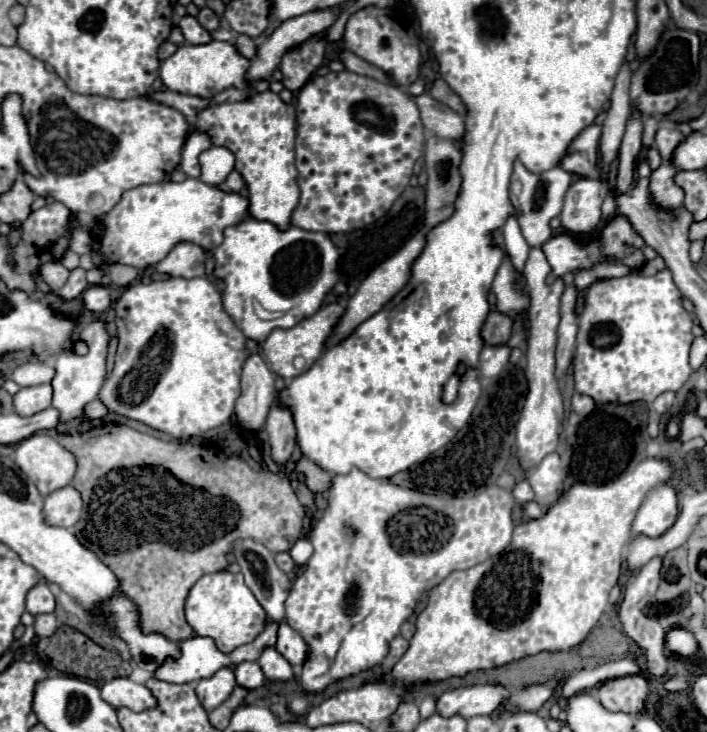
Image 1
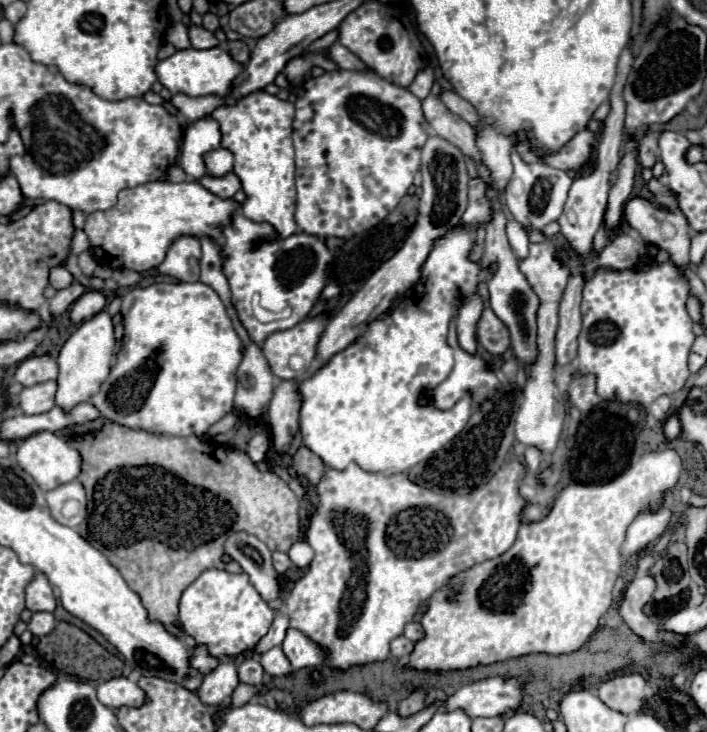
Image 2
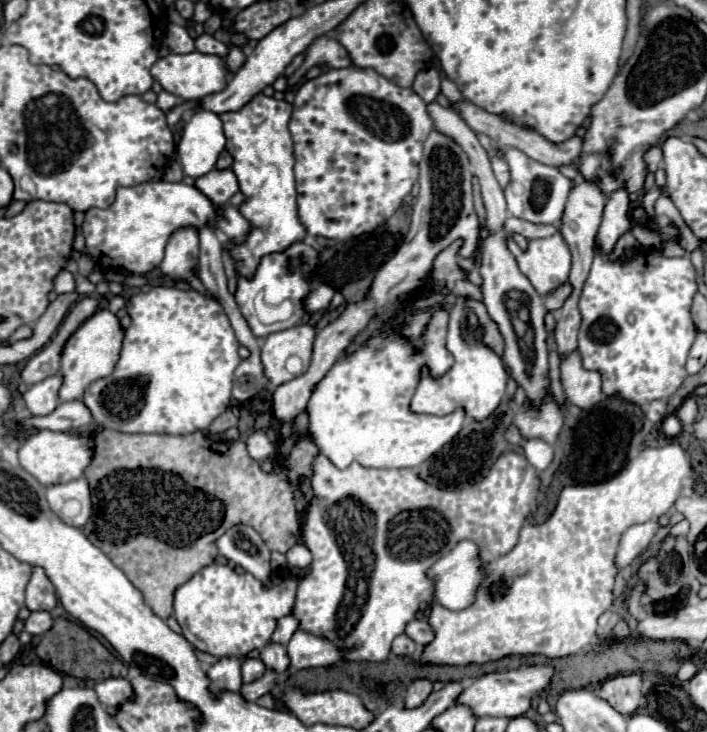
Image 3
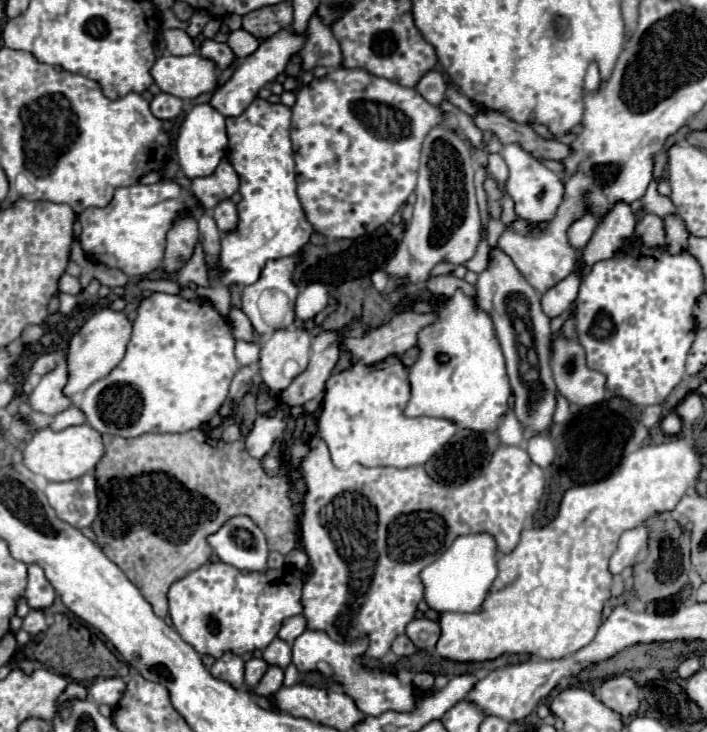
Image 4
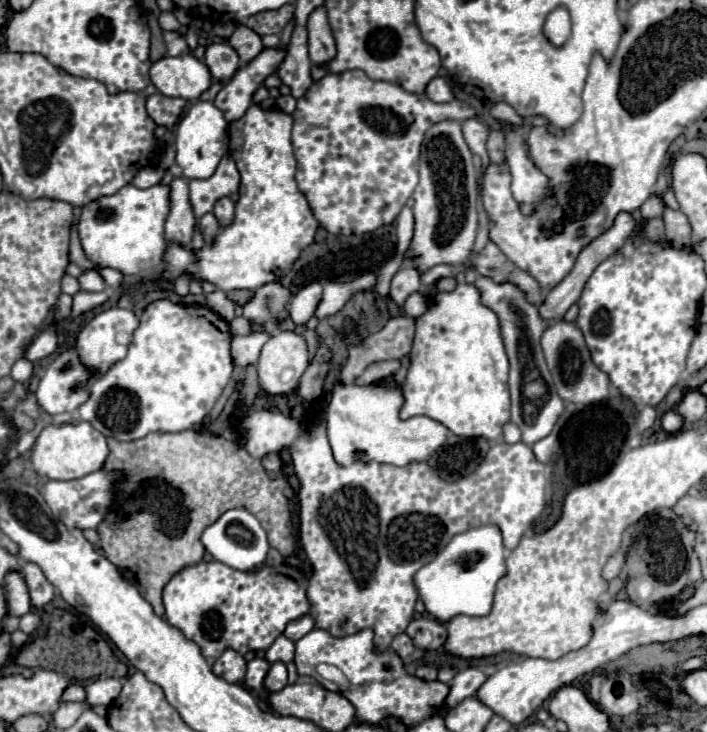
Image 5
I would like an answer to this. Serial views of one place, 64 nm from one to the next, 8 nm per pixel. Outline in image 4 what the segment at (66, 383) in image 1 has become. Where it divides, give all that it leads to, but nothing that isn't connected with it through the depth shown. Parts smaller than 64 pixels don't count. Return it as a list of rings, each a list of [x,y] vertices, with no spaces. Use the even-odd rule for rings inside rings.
[[[102,308],[94,312],[68,342],[66,348],[68,384],[62,390],[64,396],[70,398],[76,392],[84,392],[92,382],[108,376],[112,368],[124,358],[124,348],[128,344],[130,332],[132,332],[132,324],[122,312],[114,312],[112,308]]]

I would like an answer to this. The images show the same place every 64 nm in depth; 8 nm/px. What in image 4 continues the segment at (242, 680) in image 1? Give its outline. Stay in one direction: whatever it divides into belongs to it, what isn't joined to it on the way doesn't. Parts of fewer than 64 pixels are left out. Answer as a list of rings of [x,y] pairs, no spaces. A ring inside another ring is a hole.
[[[262,658],[248,660],[246,666],[244,666],[244,682],[246,682],[246,686],[254,688],[260,682],[260,678],[264,676],[266,670],[268,670],[268,664]]]

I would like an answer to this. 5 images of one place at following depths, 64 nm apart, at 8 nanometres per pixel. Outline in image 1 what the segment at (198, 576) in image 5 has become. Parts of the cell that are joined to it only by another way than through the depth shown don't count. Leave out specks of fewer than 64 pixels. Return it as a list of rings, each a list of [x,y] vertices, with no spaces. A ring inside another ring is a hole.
[[[214,572],[202,576],[186,598],[186,620],[194,628],[194,634],[208,636],[222,652],[232,652],[238,646],[252,642],[262,630],[266,612],[260,608],[252,592],[248,592],[244,578],[232,572]]]

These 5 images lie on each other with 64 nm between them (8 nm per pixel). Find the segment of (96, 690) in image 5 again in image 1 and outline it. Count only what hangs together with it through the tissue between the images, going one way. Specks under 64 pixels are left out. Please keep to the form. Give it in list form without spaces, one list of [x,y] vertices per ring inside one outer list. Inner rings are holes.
[[[114,678],[102,686],[102,698],[114,708],[130,708],[134,712],[142,712],[146,708],[156,708],[156,698],[150,688],[144,684],[136,684],[130,678]]]

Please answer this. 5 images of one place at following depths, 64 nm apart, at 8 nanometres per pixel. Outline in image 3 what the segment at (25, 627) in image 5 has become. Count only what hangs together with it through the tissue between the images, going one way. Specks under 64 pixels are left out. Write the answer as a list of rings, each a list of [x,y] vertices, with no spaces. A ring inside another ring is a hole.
[[[32,612],[30,618],[26,620],[26,632],[34,634],[44,634],[46,630],[52,628],[52,616],[50,612]]]

